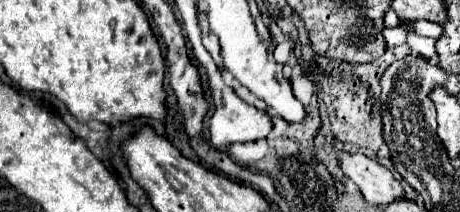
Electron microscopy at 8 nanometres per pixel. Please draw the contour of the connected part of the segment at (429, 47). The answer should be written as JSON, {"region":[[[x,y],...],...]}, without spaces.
{"region":[[[401,20],[399,24],[409,28],[409,32],[407,32],[407,44],[409,44],[409,48],[411,48],[413,52],[417,52],[417,54],[425,56],[427,60],[431,60],[431,58],[435,58],[435,56],[437,56],[435,40],[433,40],[433,38],[425,38],[425,36],[415,34],[415,32],[413,32],[413,28],[411,28],[411,26],[413,26],[413,22],[411,22],[411,20]]]}

